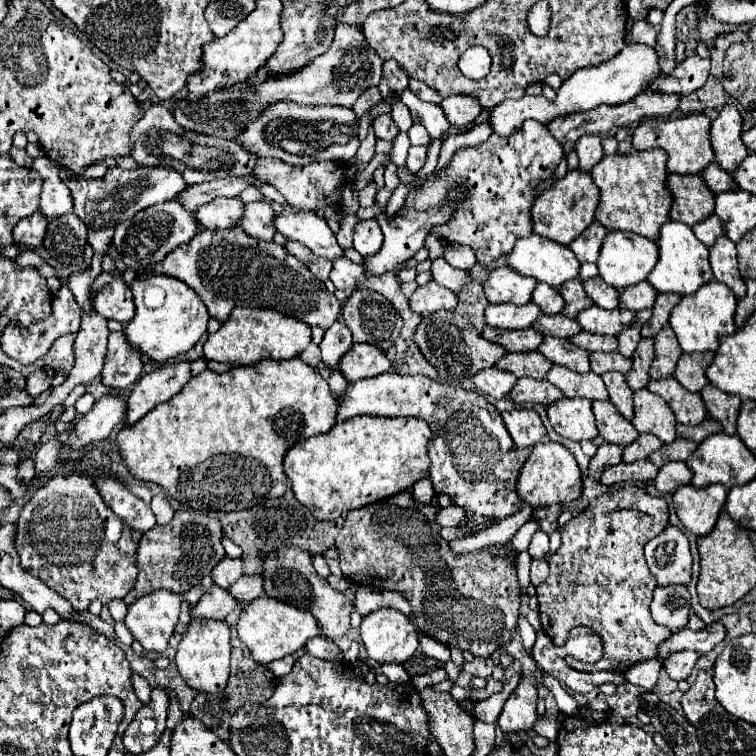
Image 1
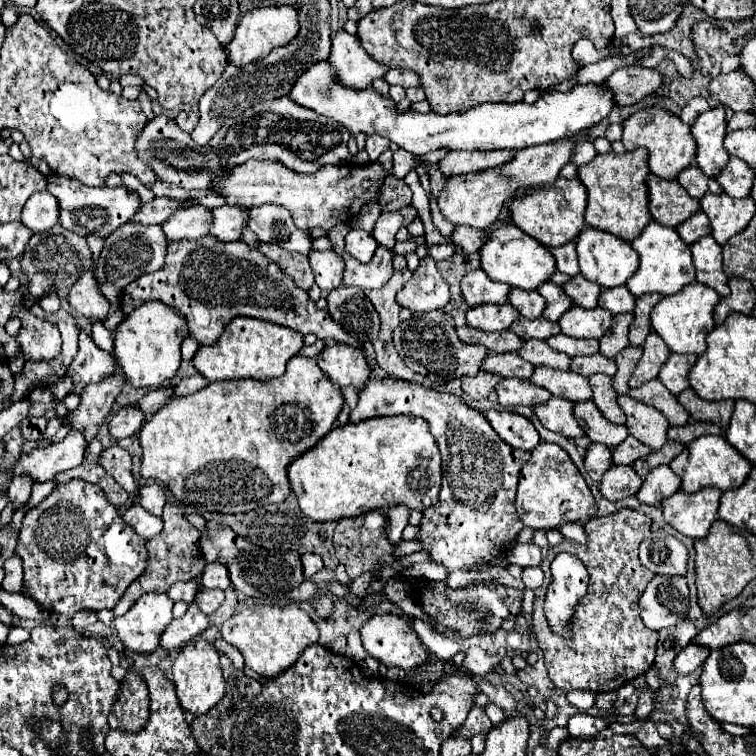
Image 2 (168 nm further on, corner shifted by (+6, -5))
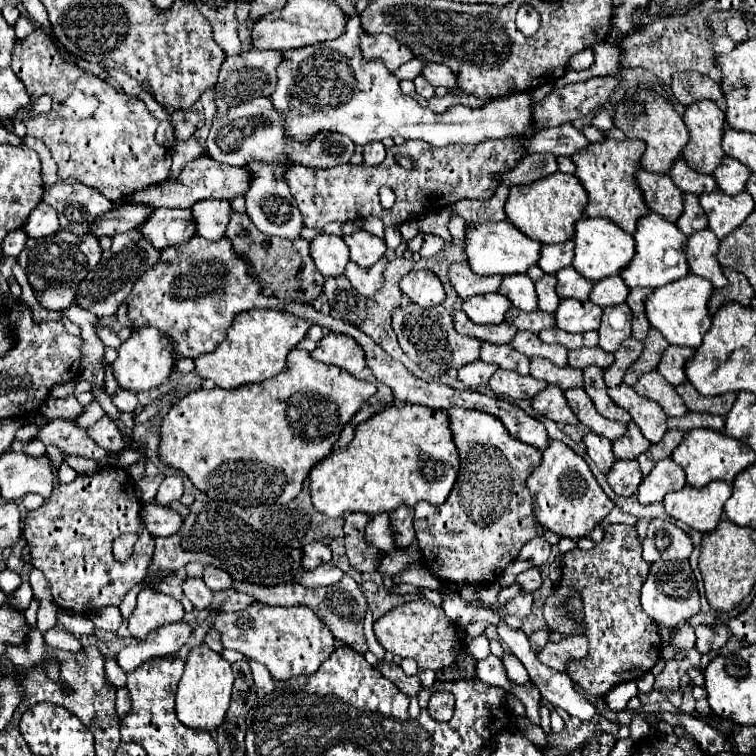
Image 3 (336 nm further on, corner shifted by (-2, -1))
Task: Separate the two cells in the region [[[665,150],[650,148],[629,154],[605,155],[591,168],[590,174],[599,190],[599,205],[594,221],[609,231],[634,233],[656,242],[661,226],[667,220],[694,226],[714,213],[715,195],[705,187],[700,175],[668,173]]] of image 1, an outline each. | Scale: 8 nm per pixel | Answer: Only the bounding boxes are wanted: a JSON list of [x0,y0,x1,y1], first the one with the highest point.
[[590,148,672,242],[666,173,715,227]]

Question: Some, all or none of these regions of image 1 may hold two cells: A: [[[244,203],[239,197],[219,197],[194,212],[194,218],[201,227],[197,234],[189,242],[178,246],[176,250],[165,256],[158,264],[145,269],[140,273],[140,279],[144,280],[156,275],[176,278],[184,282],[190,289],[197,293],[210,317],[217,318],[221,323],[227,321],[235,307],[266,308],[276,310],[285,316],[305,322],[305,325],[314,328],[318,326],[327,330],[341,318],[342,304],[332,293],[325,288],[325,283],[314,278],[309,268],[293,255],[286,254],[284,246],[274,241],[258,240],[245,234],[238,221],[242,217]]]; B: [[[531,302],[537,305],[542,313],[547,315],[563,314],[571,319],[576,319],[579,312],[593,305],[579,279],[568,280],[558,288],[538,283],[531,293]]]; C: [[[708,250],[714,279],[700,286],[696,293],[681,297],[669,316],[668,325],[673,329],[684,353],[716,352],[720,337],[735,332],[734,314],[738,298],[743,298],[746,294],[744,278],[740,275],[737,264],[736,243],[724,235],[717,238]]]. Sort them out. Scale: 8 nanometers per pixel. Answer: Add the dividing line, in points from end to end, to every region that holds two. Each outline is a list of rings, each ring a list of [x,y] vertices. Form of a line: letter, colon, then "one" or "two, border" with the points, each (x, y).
A: two, border (237, 225), (217, 229), (201, 228)
B: two, border (556, 288), (564, 301), (560, 313)
C: two, border (714, 279), (721, 281), (737, 298)

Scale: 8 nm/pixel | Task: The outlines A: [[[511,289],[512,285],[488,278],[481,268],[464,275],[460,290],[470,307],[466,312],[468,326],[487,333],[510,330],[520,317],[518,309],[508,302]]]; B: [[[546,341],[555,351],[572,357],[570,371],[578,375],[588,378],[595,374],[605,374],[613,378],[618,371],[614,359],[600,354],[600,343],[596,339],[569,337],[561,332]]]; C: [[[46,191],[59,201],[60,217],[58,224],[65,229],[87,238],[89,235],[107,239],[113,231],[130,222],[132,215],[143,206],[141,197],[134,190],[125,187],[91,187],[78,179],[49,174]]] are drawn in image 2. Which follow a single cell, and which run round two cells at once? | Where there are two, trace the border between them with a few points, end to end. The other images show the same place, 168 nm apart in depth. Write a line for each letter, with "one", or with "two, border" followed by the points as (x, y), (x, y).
A: two, border (507, 302), (503, 304), (485, 303), (470, 308)
B: two, border (599, 353), (577, 355), (572, 358)
C: one

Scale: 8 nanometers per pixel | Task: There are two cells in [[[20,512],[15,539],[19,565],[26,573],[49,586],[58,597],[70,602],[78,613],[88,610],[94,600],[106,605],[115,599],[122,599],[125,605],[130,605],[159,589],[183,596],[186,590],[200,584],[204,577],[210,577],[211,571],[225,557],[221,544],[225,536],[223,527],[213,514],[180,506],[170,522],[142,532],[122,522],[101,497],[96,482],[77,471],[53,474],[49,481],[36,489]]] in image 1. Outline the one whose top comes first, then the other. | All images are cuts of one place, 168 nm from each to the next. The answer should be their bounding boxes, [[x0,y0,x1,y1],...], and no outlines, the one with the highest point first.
[[15,471,142,613],[122,506,225,605]]

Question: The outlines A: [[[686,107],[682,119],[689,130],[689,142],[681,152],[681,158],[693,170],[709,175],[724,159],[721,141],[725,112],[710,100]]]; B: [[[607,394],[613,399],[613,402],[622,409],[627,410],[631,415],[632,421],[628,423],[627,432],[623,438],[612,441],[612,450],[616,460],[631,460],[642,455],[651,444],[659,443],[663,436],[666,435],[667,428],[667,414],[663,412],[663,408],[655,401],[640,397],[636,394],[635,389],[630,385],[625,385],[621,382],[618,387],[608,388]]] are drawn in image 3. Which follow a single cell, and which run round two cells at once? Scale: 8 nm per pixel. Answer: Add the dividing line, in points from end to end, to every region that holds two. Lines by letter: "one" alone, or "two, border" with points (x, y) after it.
A: one
B: two, border (632, 421), (641, 432), (651, 443)

